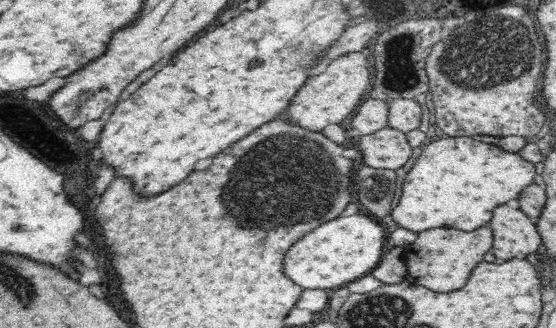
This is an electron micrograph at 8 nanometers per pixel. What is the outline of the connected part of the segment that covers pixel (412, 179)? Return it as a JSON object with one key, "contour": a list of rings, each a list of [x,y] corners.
{"contour":[[[468,136],[447,137],[425,145],[416,162],[410,168],[402,185],[402,194],[396,207],[391,210],[392,220],[400,228],[421,233],[430,228],[454,228],[472,232],[488,225],[492,210],[518,195],[528,184],[533,184],[536,165],[522,160],[518,154],[502,152],[495,143],[486,143]]]}

